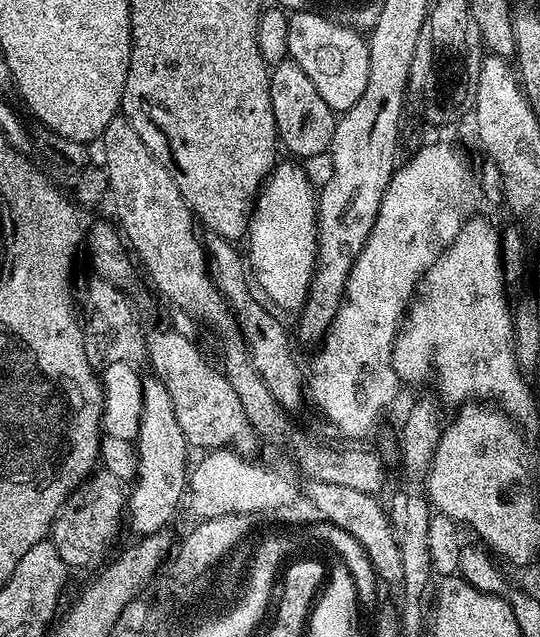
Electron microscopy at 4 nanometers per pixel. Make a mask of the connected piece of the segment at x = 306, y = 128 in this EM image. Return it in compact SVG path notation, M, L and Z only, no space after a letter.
M289 57L271 68L268 84L276 134L283 150L285 147L292 154L289 156L301 160L312 159L323 151L325 154L331 148L338 115L330 109L330 105L326 105L326 101L322 101L318 89L314 89L314 81L310 81L310 77L306 77L306 73L302 73L299 65Z

